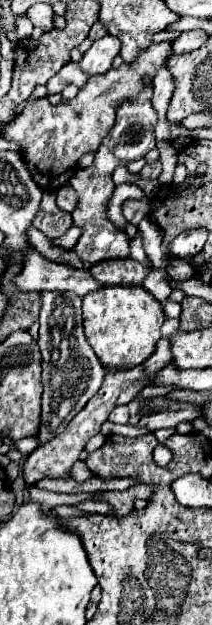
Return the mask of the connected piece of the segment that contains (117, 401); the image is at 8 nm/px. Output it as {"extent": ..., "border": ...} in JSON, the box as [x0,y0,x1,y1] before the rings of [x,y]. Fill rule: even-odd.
{"extent":[23,337,171,485],"border":[[[161,337],[157,343],[155,353],[141,365],[133,367],[133,369],[123,369],[123,371],[113,371],[109,369],[105,373],[105,381],[101,385],[101,389],[89,399],[89,403],[75,415],[75,419],[71,419],[71,423],[65,427],[65,431],[61,435],[57,435],[55,439],[51,439],[51,443],[39,445],[23,463],[23,481],[25,485],[35,485],[37,481],[45,479],[45,477],[69,477],[69,469],[73,467],[73,463],[79,459],[79,453],[83,451],[85,443],[97,435],[101,431],[101,425],[107,421],[109,413],[113,411],[113,407],[117,405],[127,405],[129,401],[133,401],[139,391],[143,387],[147,387],[147,383],[151,383],[153,375],[159,373],[163,367],[167,367],[171,363],[171,341],[167,337]]]}

